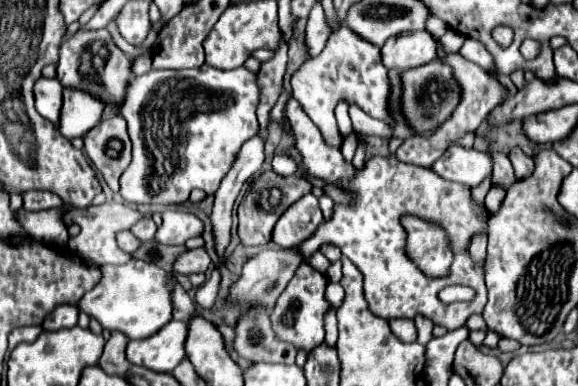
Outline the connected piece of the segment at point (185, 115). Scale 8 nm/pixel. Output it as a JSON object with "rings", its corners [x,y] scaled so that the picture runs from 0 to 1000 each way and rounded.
{"rings":[[[360,168],[315,184],[263,179],[246,199],[228,199],[208,277],[208,298],[218,308],[221,350],[228,360],[228,422],[208,464],[208,505],[225,526],[280,531],[311,531],[325,521],[332,490],[370,505],[419,370],[450,345],[443,272],[446,225],[439,215],[439,189],[422,174],[401,184],[381,184]]]}

